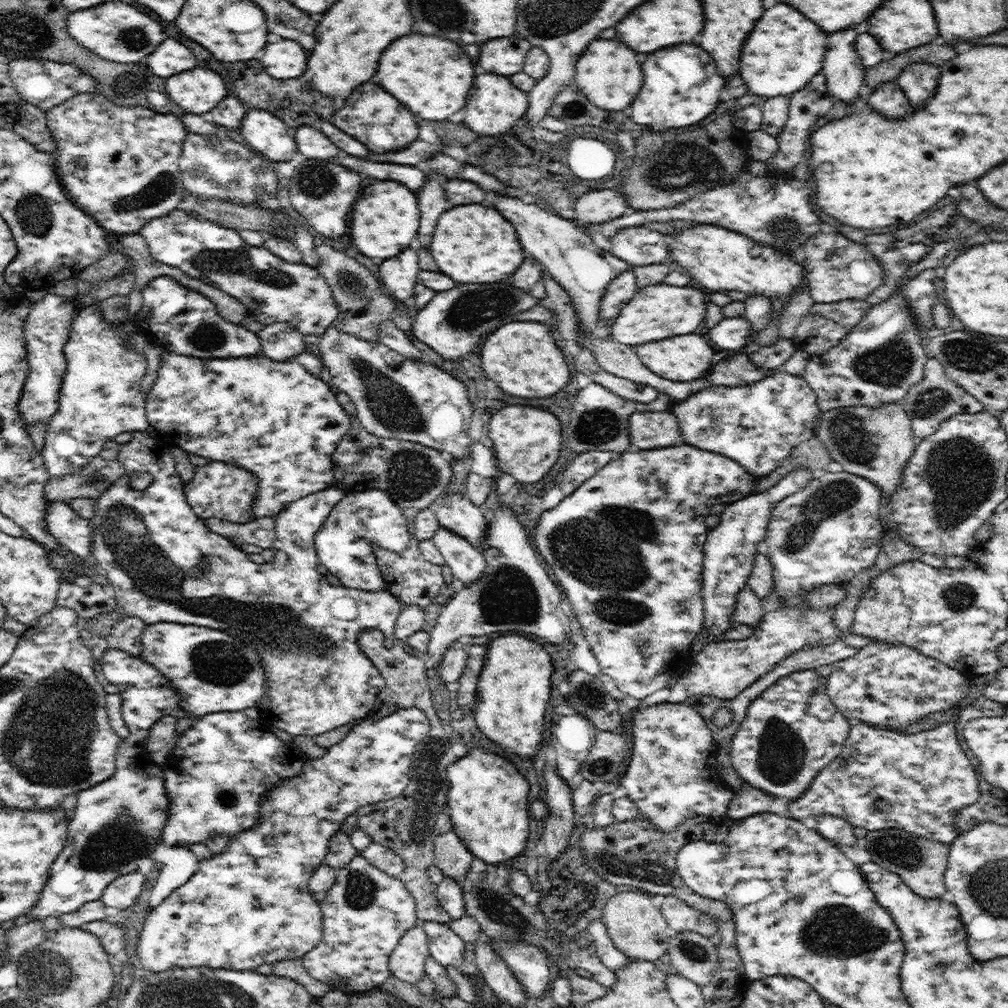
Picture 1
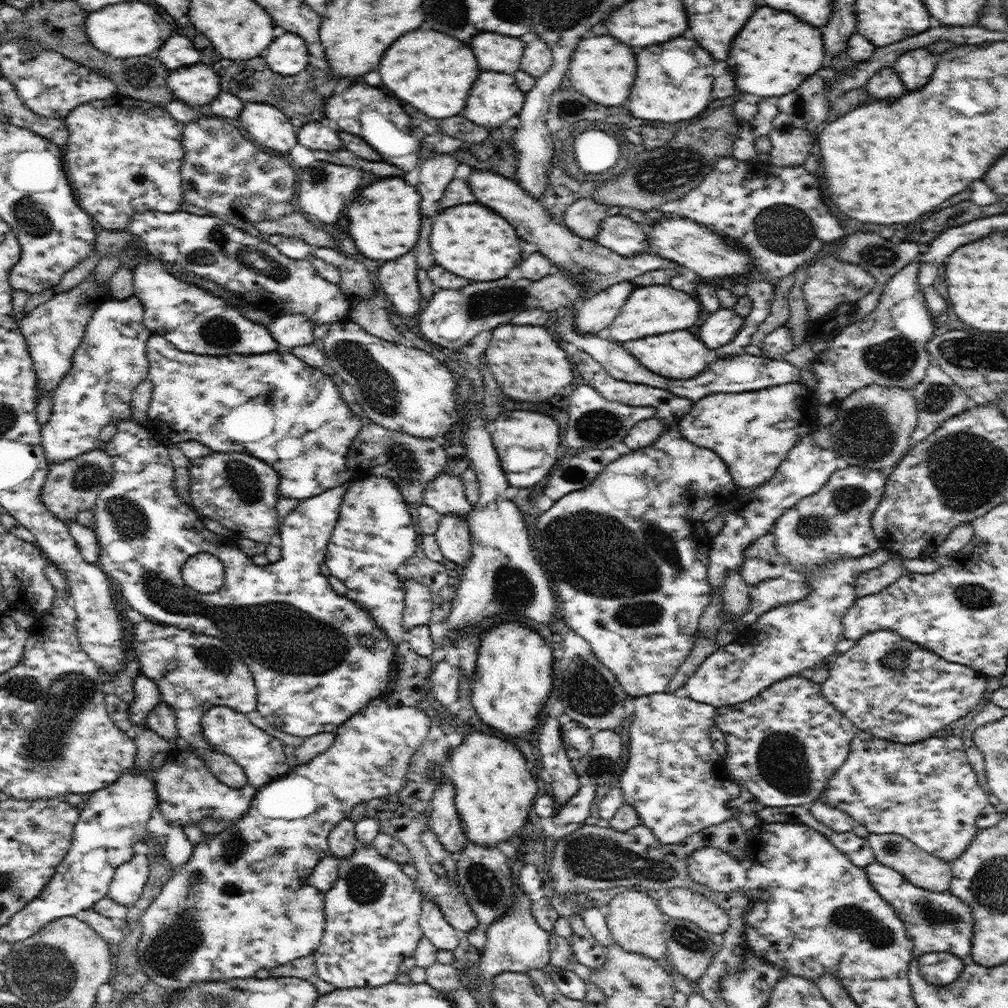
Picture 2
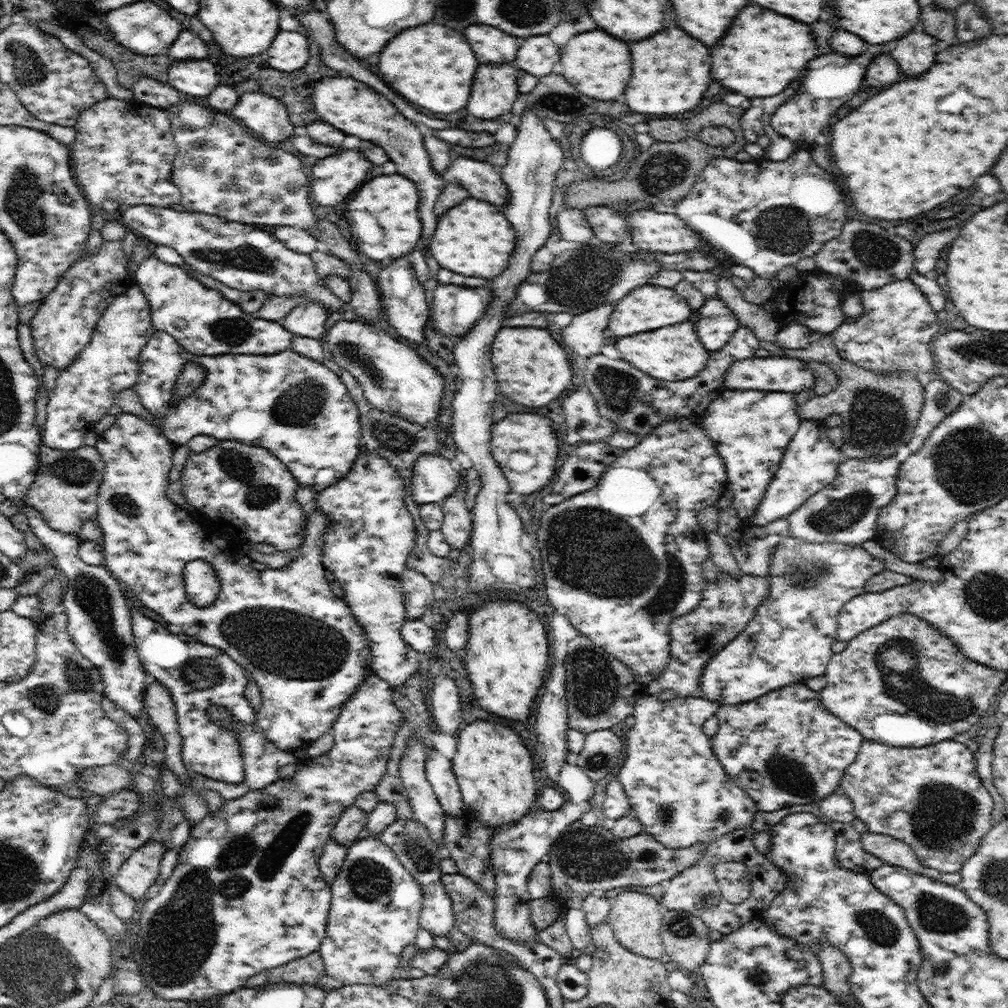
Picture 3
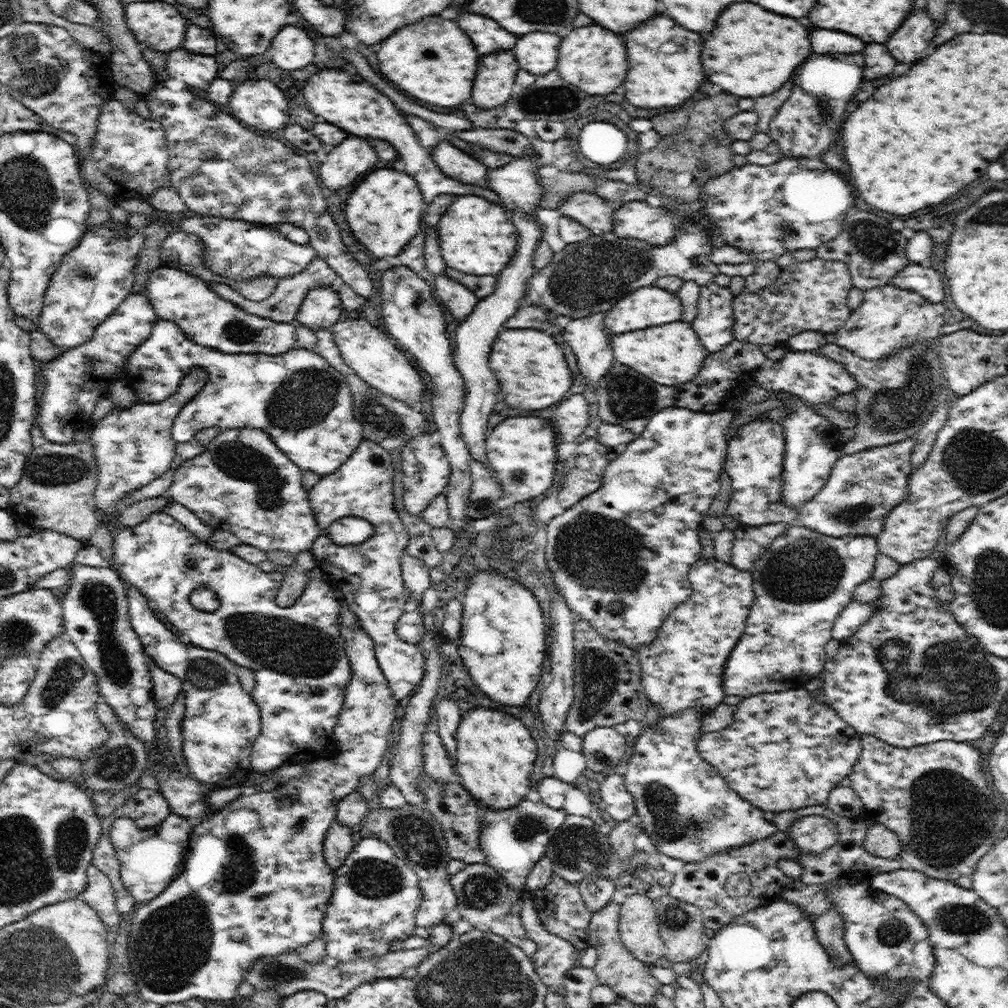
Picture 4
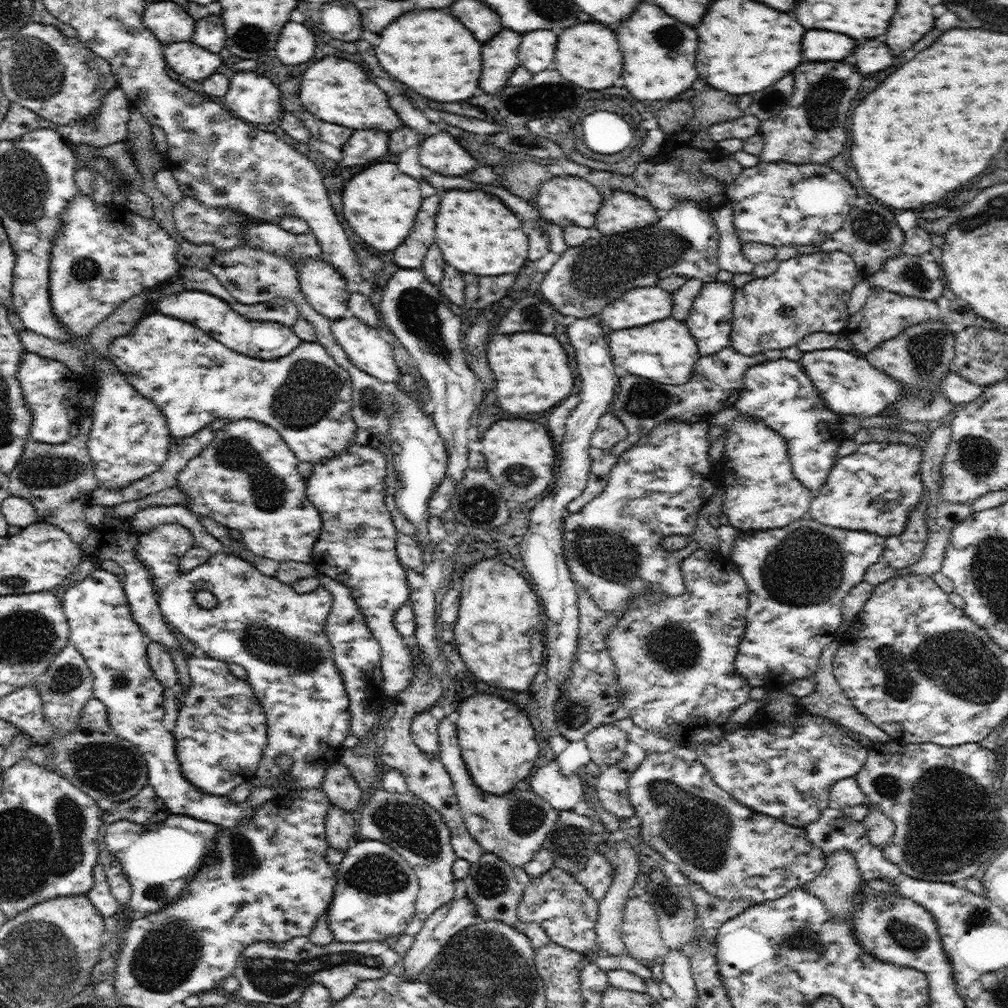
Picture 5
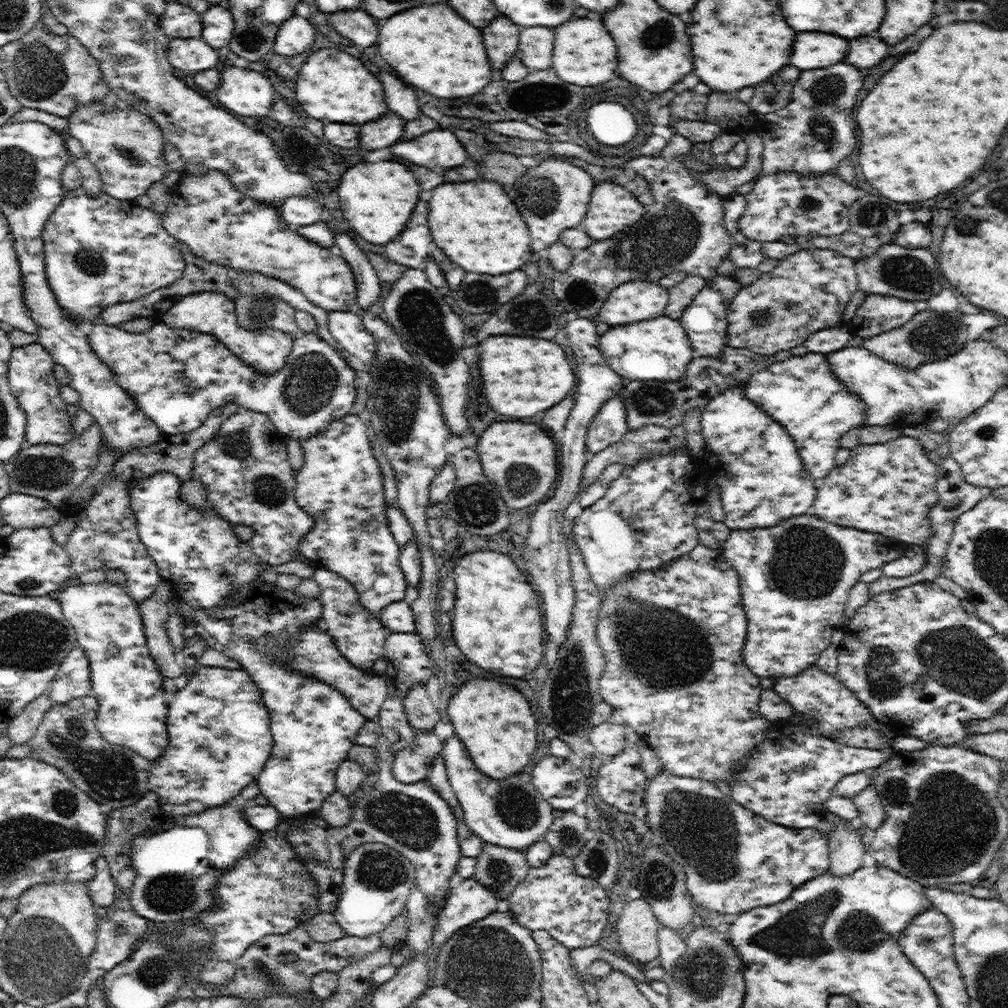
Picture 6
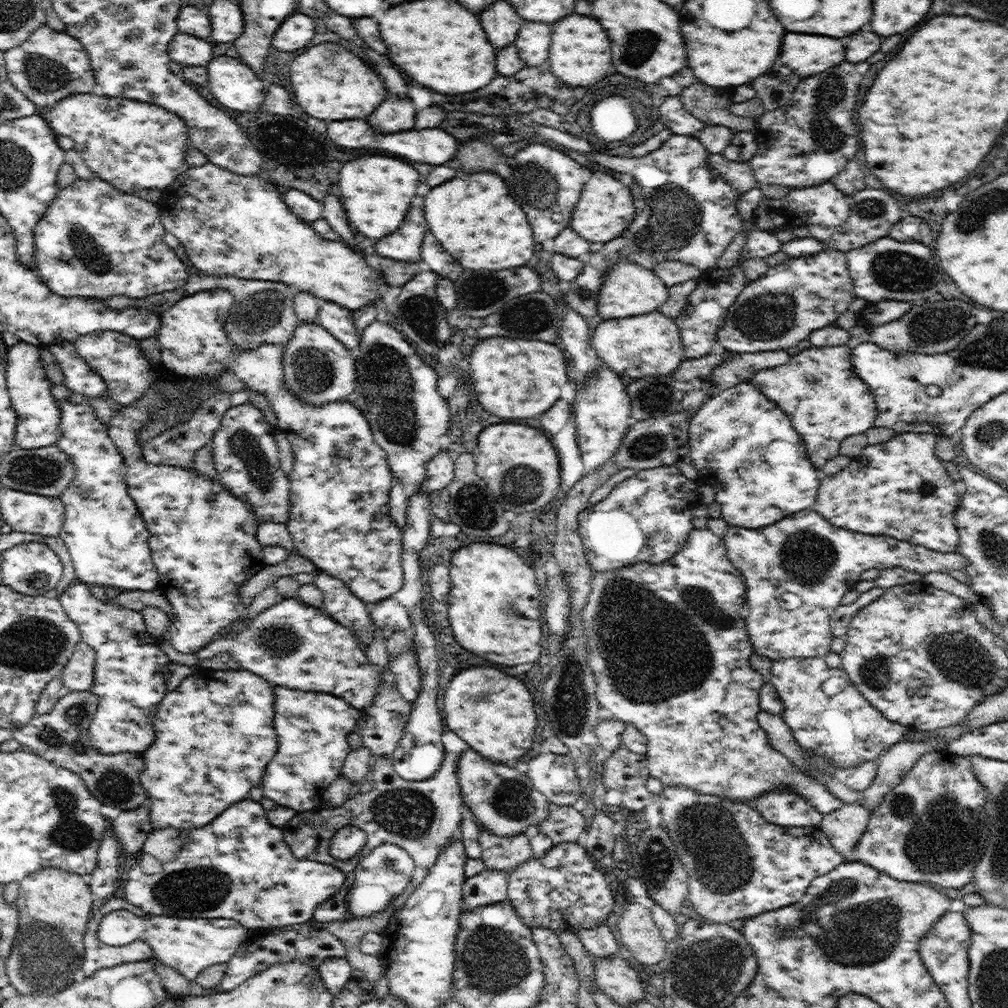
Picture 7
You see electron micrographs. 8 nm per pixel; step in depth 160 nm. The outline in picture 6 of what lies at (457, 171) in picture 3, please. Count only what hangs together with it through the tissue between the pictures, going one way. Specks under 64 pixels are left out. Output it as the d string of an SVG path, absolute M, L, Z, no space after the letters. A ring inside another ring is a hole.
M432 130L408 142L396 142L394 154L414 164L430 166L432 170L436 166L440 166L442 170L454 168L464 164L468 158L464 146L450 130Z

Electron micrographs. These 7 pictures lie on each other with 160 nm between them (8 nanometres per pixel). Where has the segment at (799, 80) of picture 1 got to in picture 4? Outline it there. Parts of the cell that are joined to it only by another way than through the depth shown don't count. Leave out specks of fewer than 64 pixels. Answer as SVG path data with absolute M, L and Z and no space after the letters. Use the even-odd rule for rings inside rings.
M734 2L718 18L712 38L702 46L704 74L730 94L754 98L778 90L812 54L810 32L798 20L772 14L752 2Z

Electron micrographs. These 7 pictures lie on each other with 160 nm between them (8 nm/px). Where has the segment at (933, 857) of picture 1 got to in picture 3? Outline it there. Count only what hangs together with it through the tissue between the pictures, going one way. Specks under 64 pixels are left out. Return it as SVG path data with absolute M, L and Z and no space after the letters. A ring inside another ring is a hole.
M867 831L861 834L861 843L867 853L877 856L883 863L898 866L910 873L928 875L938 881L962 889L960 872L946 874L928 870L924 864L920 863L920 859L912 847L904 841L890 835Z

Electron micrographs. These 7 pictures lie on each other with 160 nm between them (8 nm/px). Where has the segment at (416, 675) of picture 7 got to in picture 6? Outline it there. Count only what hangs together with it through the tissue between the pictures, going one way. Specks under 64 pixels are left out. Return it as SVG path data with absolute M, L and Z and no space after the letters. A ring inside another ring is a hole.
M417 684L409 688L408 694L404 699L404 710L407 714L408 723L414 732L426 732L434 730L440 721L438 711L428 698L426 687Z

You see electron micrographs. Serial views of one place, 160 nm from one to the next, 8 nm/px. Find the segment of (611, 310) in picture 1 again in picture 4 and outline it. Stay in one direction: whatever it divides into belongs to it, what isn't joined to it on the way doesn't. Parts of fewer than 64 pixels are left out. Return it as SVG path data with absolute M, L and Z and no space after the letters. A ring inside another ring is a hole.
M605 313L571 319L564 330L564 338L572 344L582 376L593 386L603 380L614 362L610 336L606 338L604 334L604 320Z

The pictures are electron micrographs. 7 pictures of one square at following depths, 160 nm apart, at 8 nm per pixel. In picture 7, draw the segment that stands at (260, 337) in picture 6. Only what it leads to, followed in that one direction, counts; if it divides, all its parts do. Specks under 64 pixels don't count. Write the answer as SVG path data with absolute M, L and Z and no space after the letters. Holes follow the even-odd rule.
M210 289L197 292L196 294L191 294L181 298L174 306L171 306L168 310L165 310L160 314L161 327L159 333L155 335L162 346L161 361L162 365L165 365L170 370L177 372L179 375L185 376L195 376L195 378L202 378L207 375L207 378L215 378L215 376L220 376L224 370L232 370L236 374L236 378L239 378L246 384L248 389L256 391L261 395L264 395L269 402L269 406L273 408L276 416L278 418L277 430L283 432L286 438L290 441L291 451L294 455L293 469L289 474L290 481L290 518L287 522L287 529L289 530L290 536L292 537L295 550L303 557L308 558L312 564L317 568L317 572L325 572L334 576L334 578L339 578L350 588L352 594L356 598L360 599L364 603L378 603L386 598L390 598L396 593L400 592L403 587L403 566L401 565L401 558L403 555L403 540L402 540L402 530L395 523L395 520L389 515L389 492L391 489L390 484L392 484L392 478L394 477L392 471L390 470L388 464L388 455L384 452L384 449L374 440L372 427L370 423L366 420L364 414L356 408L354 403L350 401L340 401L340 402L329 402L321 407L314 407L312 405L307 405L303 403L296 395L290 394L286 390L285 384L285 374L283 369L283 354L284 349L282 344L261 344L256 348L251 348L250 350L237 350L237 346L231 342L224 330L224 325L226 322L226 317L234 304L234 295L228 290L224 289Z

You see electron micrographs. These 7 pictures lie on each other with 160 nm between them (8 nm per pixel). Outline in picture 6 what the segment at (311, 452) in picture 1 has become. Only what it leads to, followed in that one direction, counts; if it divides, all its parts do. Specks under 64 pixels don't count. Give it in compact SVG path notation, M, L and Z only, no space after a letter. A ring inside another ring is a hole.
M162 320L151 322L152 328L146 333L135 333L98 321L86 328L87 339L94 354L110 367L116 382L163 433L177 435L194 431L206 420L211 410L237 402L240 407L267 414L286 440L292 439L302 444L313 434L323 433L332 421L351 413L357 397L357 374L348 361L315 331L302 332L294 338L286 364L276 374L259 376L255 380L252 378L252 366L240 360L213 334L172 328Z

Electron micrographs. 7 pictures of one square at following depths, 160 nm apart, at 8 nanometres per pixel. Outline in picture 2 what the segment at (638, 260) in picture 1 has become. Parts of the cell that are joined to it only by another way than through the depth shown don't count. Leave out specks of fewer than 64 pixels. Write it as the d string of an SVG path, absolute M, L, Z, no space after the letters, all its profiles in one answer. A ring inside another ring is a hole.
M608 215L595 240L605 248L626 258L640 256L648 251L646 228L629 217Z

